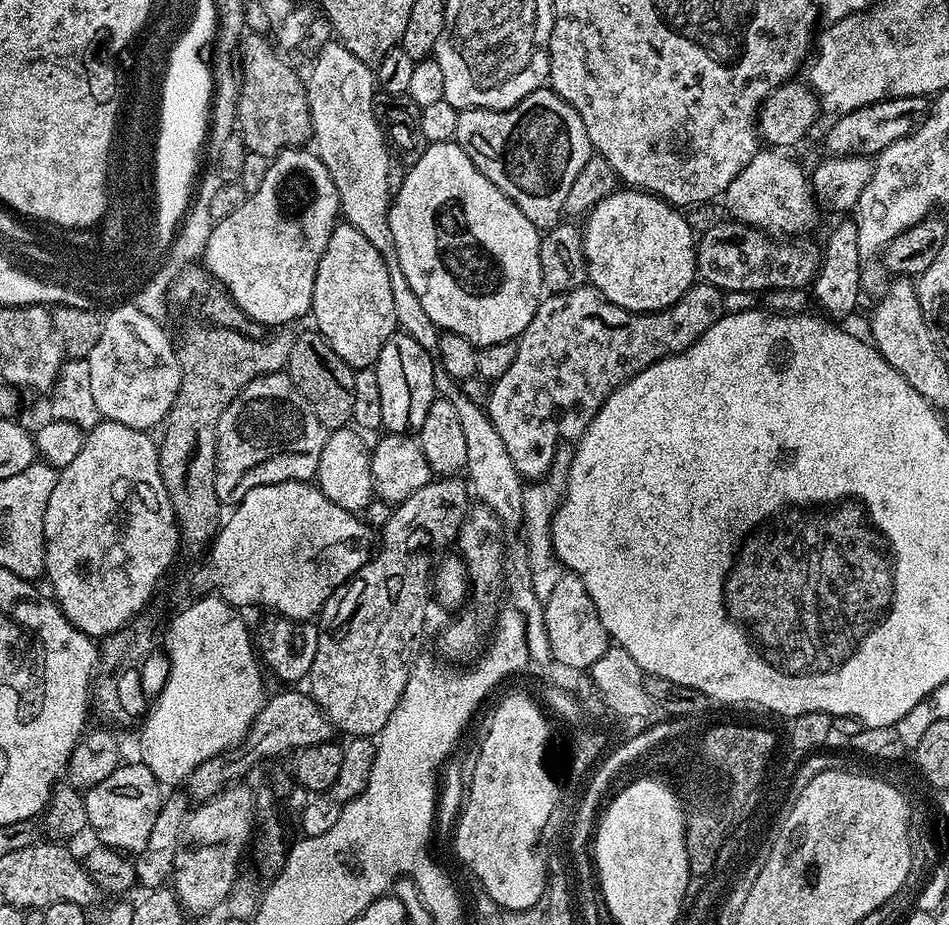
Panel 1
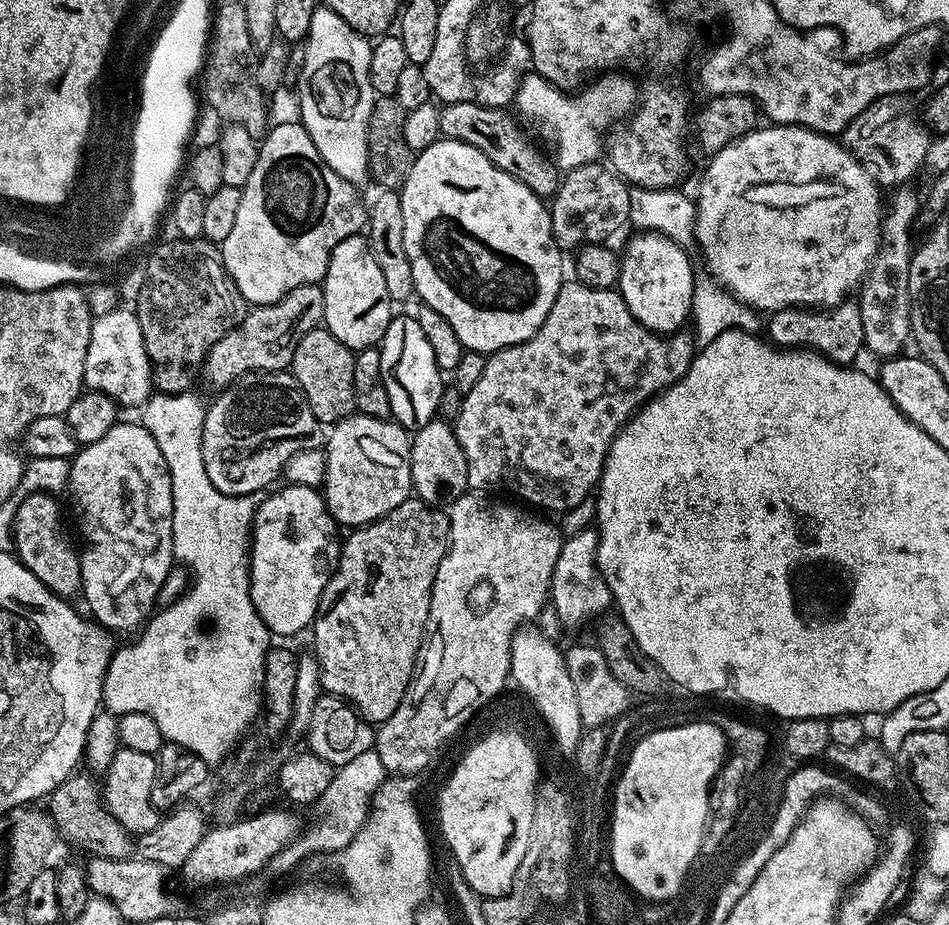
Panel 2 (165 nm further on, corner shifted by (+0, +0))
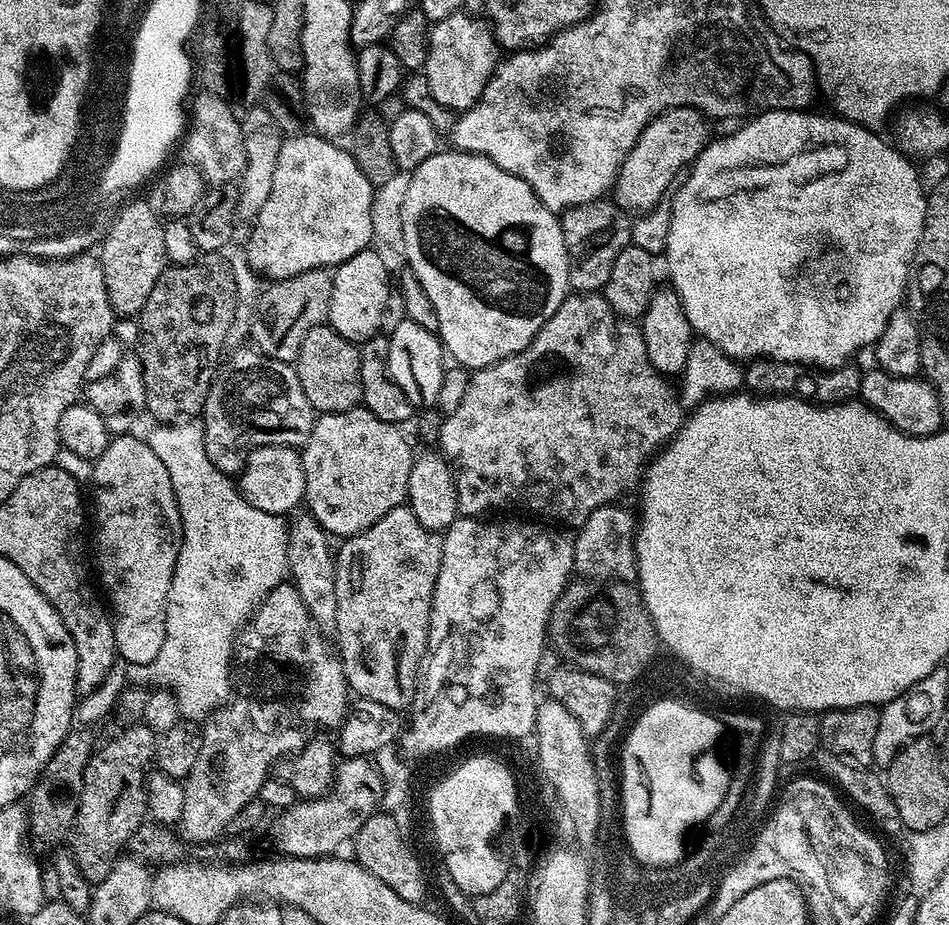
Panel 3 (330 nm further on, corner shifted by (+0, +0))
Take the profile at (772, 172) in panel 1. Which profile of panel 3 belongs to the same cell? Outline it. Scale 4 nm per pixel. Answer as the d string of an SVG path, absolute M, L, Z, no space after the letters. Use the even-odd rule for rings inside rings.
M781 110L753 115L751 119L744 122L749 122L749 124L742 125L737 132L732 132L729 136L722 137L721 140L713 139L704 147L691 165L692 173L686 180L686 184L677 187L674 192L676 193L676 197L670 200L671 216L668 222L668 241L663 250L663 255L665 257L668 256L668 276L672 279L669 280L670 286L676 291L678 298L682 302L682 310L690 322L693 333L697 337L708 340L714 346L720 348L730 359L737 362L751 362L767 358L769 360L784 360L787 364L815 366L820 370L841 368L841 366L853 359L852 355L855 352L860 352L863 348L871 349L875 345L876 339L882 334L882 330L886 330L886 322L890 322L893 312L897 311L905 303L910 265L913 256L916 255L916 248L920 244L920 239L924 233L924 219L928 213L926 188L920 185L920 176L916 173L915 166L911 164L913 161L903 151L897 150L891 143L888 145L886 141L879 140L876 137L877 133L873 129L866 128L863 124L853 124L852 121L845 120L836 114L831 115L815 116L812 110Z

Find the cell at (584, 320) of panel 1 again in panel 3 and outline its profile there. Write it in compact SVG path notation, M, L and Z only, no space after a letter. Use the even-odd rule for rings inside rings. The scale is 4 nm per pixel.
M569 294L554 310L554 314L538 330L538 334L525 348L507 356L506 359L492 364L489 368L477 368L471 373L466 398L462 398L462 406L458 410L444 416L444 425L438 441L439 451L445 460L452 465L452 475L456 477L458 490L458 506L460 516L483 517L491 508L525 508L533 512L533 517L545 521L557 520L557 525L573 524L579 526L590 518L594 510L604 504L619 501L620 495L627 488L635 489L641 483L646 465L653 455L660 451L668 441L680 432L686 419L686 410L680 405L677 389L670 385L669 377L664 376L650 362L646 354L646 342L639 327L631 319L621 318L600 294Z

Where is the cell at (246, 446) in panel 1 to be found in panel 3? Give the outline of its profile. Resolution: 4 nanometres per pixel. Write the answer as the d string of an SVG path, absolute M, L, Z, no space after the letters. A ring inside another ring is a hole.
M240 346L233 352L236 353L228 361L219 365L220 373L211 377L202 419L210 462L218 470L239 474L255 448L271 444L303 446L316 425L318 413L307 401L292 364L270 358L252 346Z

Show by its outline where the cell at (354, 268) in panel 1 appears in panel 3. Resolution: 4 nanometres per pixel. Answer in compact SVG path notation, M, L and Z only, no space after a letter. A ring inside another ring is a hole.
M365 250L354 254L349 260L335 269L332 277L332 297L327 323L342 338L363 342L380 332L382 312L386 309L390 289L390 273L383 266L376 251Z

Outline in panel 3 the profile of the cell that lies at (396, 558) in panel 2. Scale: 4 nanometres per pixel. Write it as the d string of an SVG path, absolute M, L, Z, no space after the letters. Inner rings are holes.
M401 506L378 518L378 522L374 522L374 526L365 532L347 537L341 544L344 545L335 553L337 628L334 640L349 689L357 692L357 697L382 702L382 706L407 709L416 697L418 677L424 655L428 652L432 595L438 582L438 570L442 566L444 542L441 533L431 532L422 526L422 522L414 518L411 508Z

